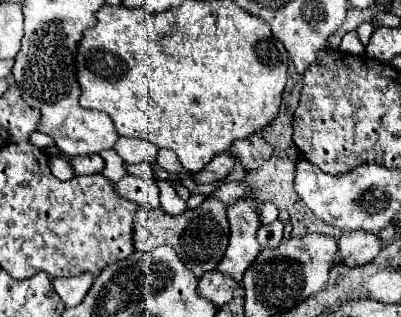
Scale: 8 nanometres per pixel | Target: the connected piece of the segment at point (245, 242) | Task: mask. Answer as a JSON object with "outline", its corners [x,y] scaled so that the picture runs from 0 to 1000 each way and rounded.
{"outline":[[[586,637],[566,656],[576,738],[556,820],[541,833],[536,852],[576,871],[586,890],[601,890],[606,858],[631,833],[651,789],[636,757],[636,738],[651,713],[641,700],[641,662],[646,656],[621,650],[621,637]]]}

